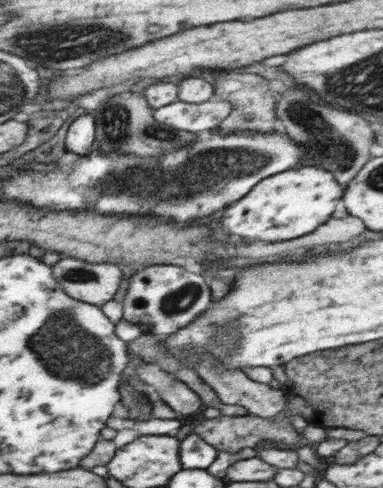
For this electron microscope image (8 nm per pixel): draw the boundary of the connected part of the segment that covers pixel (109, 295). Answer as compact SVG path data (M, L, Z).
M64 258L52 266L56 282L72 298L101 307L113 300L122 280L116 264L88 264Z

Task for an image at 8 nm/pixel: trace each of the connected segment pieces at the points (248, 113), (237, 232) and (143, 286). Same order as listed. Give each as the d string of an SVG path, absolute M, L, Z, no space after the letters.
M222 72L220 78L212 80L215 95L231 104L230 114L217 126L219 132L274 132L276 104L270 94L268 80L252 73Z
M300 168L280 172L276 176L264 178L260 184L248 192L242 200L234 202L220 220L220 226L230 236L238 236L248 242L278 242L292 240L314 232L318 226L328 222L338 200L342 198L344 186L334 180L334 176L320 168Z
M150 266L130 278L128 292L121 303L124 319L136 324L142 333L163 337L188 326L194 316L210 306L210 302L210 288L204 284L202 276L192 274L180 266Z

